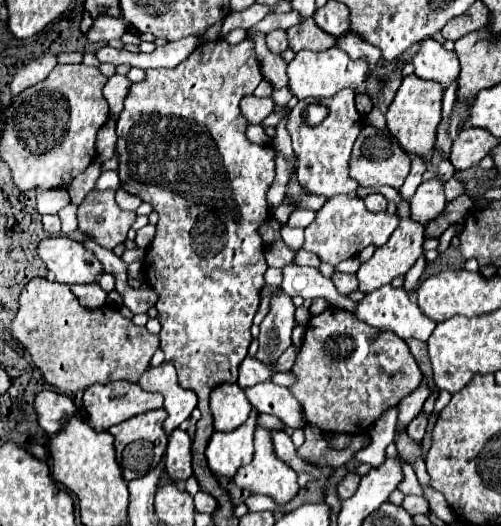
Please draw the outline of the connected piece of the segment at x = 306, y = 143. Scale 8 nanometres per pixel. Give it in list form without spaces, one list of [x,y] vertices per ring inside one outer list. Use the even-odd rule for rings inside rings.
[[[340,91],[332,99],[304,99],[290,111],[288,117],[288,131],[292,135],[294,153],[298,155],[298,183],[312,191],[314,195],[334,197],[334,195],[356,195],[358,183],[348,175],[348,161],[352,153],[352,145],[360,133],[362,117],[354,107],[354,91]],[[312,105],[324,105],[328,115],[318,123],[312,125],[308,121],[308,111]]]

